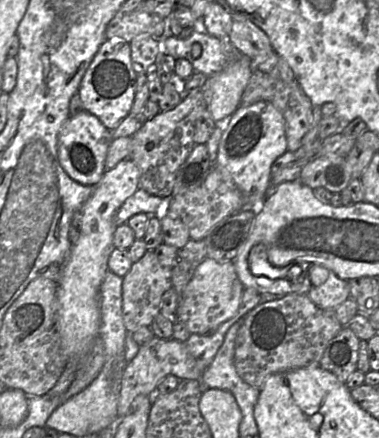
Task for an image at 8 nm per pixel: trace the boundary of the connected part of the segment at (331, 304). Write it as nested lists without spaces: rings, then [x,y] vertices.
[[[330,272],[328,279],[320,286],[313,286],[308,292],[309,298],[322,309],[333,309],[350,297],[350,284]]]

